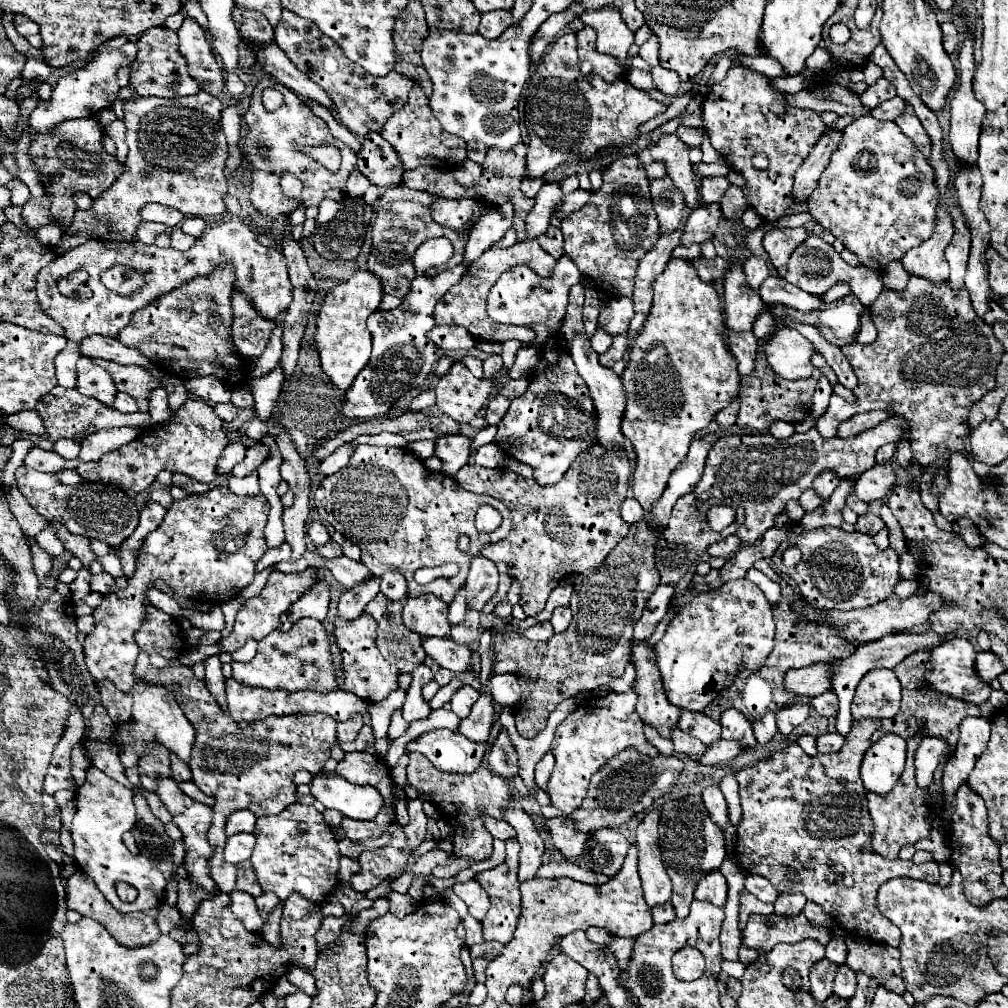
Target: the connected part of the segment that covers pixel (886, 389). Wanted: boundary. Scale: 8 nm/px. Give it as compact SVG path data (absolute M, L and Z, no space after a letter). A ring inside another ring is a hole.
M912 275L904 291L898 293L884 289L872 303L870 315L874 325L878 327L878 339L870 345L850 343L842 347L848 363L858 377L858 387L854 389L856 403L846 403L842 397L832 395L828 411L816 421L816 429L822 437L834 437L838 425L854 413L892 407L892 411L908 423L914 459L924 469L936 459L946 459L964 447L964 437L968 433L968 411L978 399L982 399L990 391L990 387L996 385L994 371L1006 349L994 337L992 327L974 313L966 287L962 287L960 291L952 291L950 283L936 285ZM930 305L936 309L942 307L942 313L928 313Z

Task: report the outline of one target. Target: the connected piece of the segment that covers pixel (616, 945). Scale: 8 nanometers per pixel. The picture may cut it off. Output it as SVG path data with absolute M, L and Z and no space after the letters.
M614 937L614 939L608 943L608 947L610 947L610 951L614 953L620 969L624 969L624 967L628 965L628 961L630 961L632 943L634 943L634 939L624 939L624 937Z

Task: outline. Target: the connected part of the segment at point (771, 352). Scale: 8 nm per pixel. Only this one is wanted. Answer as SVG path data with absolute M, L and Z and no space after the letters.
M784 327L778 329L774 337L766 343L766 359L770 367L782 377L782 379L808 379L812 377L812 355L814 347L812 343L800 335L796 329Z

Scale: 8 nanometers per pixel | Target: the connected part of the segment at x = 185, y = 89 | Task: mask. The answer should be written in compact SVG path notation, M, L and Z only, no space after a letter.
M154 27L152 31L146 31L138 41L140 51L130 67L130 85L140 97L184 97L200 91L200 83L188 75L188 63L184 63L184 57L178 51L178 37L174 31L166 27Z

